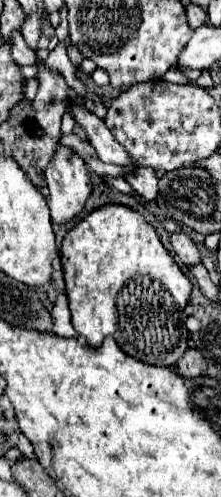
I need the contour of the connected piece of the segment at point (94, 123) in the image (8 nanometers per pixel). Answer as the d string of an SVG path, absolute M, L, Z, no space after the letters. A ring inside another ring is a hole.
M71 102L71 108L73 108L73 116L75 116L77 124L85 128L91 146L95 148L97 156L103 162L111 162L117 166L135 166L133 160L129 160L129 154L125 152L125 148L113 138L113 134L109 132L107 124L101 118L91 114L83 106L75 106L73 102Z

